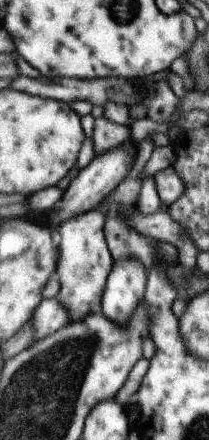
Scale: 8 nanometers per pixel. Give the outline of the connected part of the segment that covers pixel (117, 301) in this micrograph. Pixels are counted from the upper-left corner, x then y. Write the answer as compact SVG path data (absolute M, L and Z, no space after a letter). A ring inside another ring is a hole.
M136 259L114 261L101 300L103 315L126 325L145 295L147 270Z

